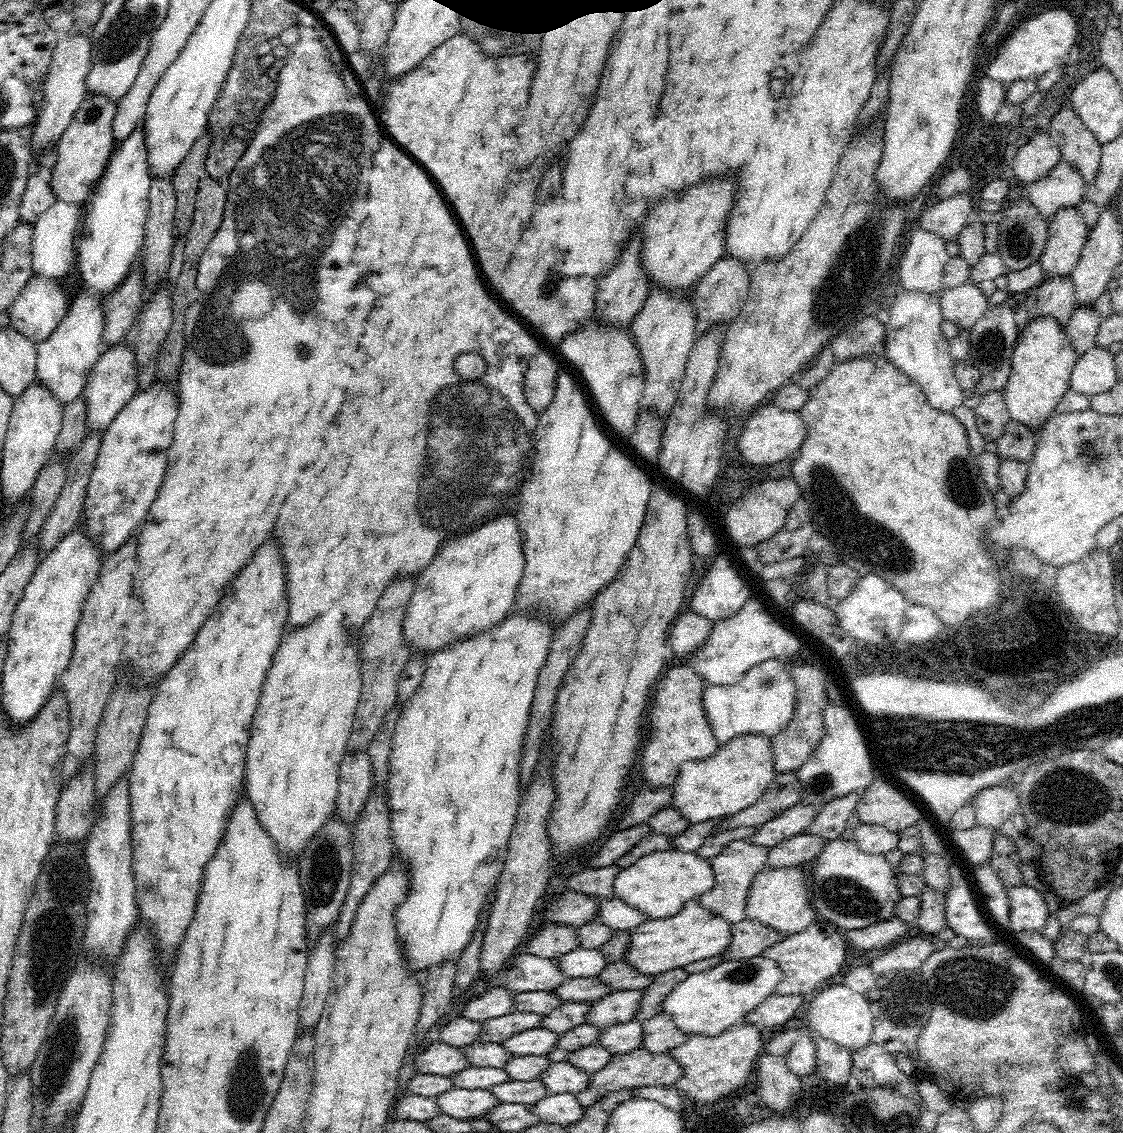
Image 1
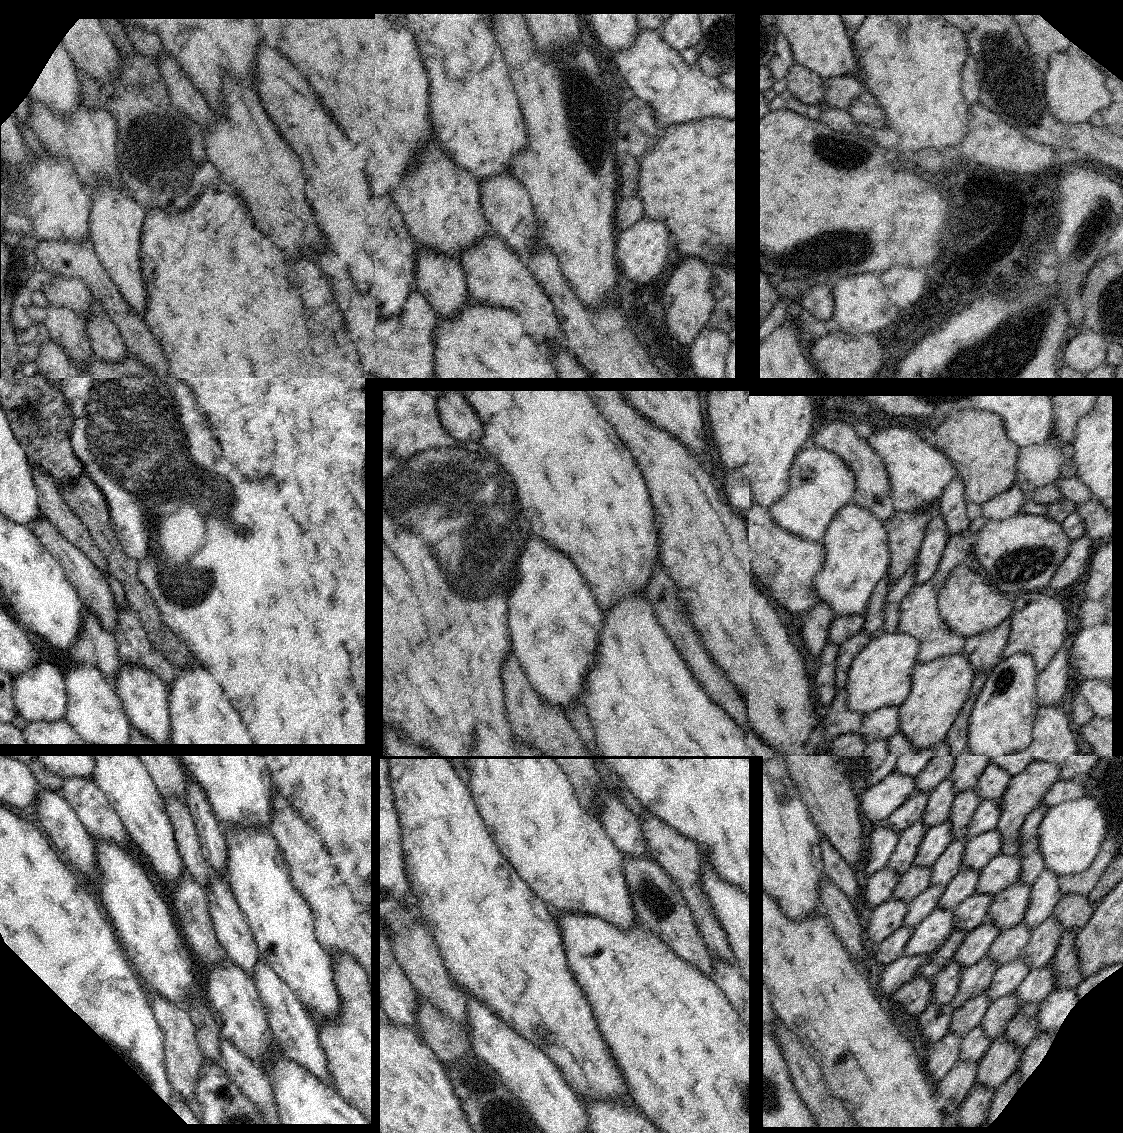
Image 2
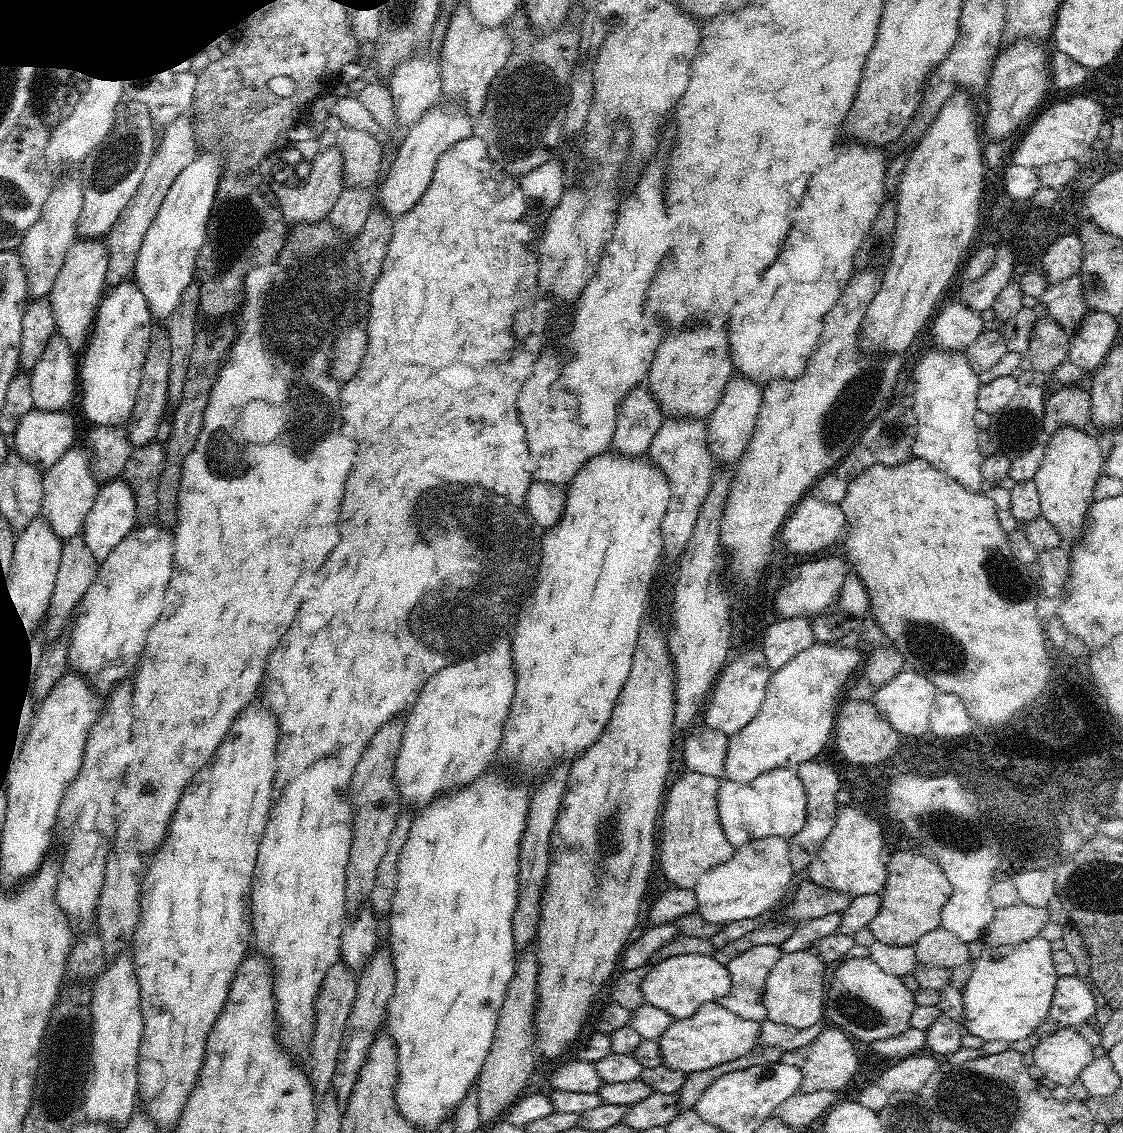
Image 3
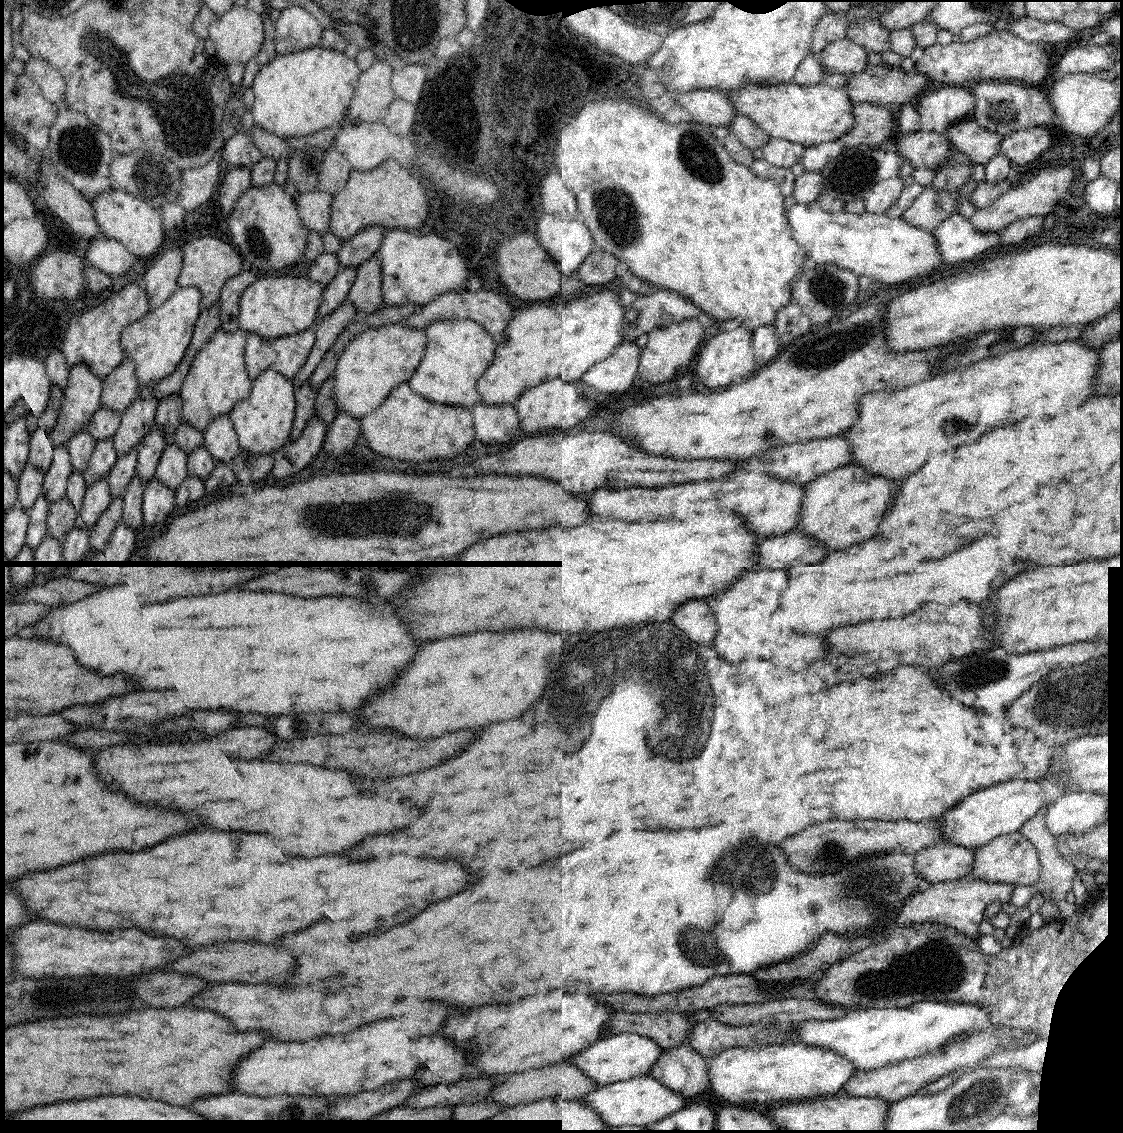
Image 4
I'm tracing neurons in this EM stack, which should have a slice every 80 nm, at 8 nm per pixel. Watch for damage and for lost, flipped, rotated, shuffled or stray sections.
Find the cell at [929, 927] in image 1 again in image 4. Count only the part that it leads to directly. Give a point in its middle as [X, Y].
[239, 151]

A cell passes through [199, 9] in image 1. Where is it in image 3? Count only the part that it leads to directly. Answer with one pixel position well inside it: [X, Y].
[176, 146]

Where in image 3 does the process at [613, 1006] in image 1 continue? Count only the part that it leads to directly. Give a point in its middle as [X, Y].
[660, 1109]

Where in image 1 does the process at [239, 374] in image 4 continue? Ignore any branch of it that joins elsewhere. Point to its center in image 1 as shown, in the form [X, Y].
[653, 948]

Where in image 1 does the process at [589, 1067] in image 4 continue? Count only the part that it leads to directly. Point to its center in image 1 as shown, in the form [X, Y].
[113, 384]

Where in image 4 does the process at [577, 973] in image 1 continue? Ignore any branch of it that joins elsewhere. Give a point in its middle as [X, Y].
[171, 469]

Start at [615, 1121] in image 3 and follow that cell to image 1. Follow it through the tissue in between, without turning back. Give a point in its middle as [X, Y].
[569, 1015]

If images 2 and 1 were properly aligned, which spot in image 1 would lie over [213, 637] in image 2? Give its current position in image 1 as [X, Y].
[200, 405]

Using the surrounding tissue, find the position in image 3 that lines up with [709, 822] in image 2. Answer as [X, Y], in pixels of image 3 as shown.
[427, 966]

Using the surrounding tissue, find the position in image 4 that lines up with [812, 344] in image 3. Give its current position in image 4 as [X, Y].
[909, 388]

